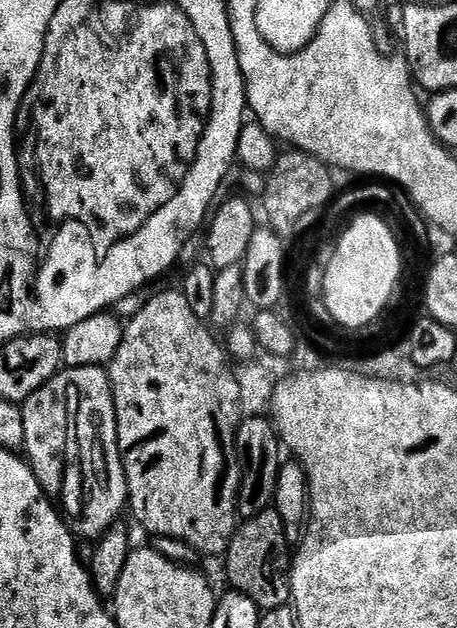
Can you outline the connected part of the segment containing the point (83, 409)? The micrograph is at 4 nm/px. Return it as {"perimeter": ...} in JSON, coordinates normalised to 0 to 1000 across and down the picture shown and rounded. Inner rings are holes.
{"perimeter":[[[230,583],[144,584],[57,640],[46,643],[53,664],[53,725],[74,748],[79,766],[92,780],[123,798],[151,841],[173,860],[221,858],[230,846],[260,831],[280,807],[276,755],[267,739],[267,720],[258,712],[258,678],[249,656],[249,627],[241,618],[241,599]]]}

